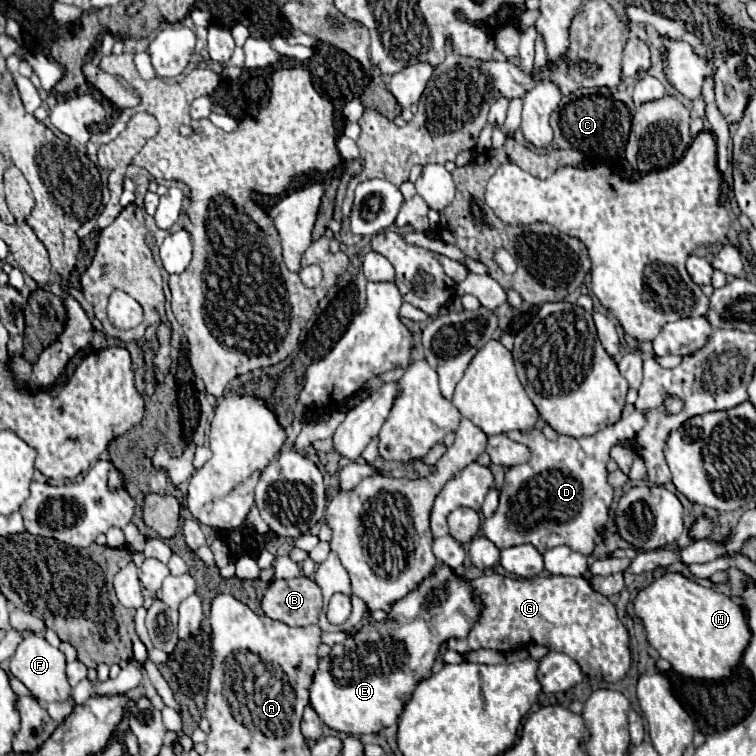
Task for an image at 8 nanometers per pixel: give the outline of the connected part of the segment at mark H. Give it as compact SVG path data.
M663 574L661 578L653 580L645 590L641 590L637 594L635 612L643 620L651 646L659 652L661 658L671 662L675 672L679 672L687 678L697 678L697 680L729 678L733 674L733 670L737 668L737 664L741 662L743 652L751 640L747 616L739 604L735 604L725 594L715 592L713 588L699 586L697 582L693 582L681 574Z

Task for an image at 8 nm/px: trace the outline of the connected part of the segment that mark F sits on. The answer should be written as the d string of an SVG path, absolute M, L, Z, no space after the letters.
M23 634L23 640L17 646L17 652L11 658L9 670L41 702L65 700L71 694L71 686L69 686L69 682L65 678L65 656L61 654L59 648L53 648L45 638L41 638L37 634Z

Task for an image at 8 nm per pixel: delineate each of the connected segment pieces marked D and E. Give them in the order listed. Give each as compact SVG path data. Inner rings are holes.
M633 410L629 416L623 416L617 424L587 436L587 438L571 438L571 436L559 436L557 440L547 440L541 430L529 430L529 432L509 432L509 438L527 446L531 452L531 458L525 464L511 466L509 474L505 472L505 484L501 488L501 498L495 514L491 518L485 518L481 524L483 536L489 538L499 550L531 544L541 554L555 546L569 546L571 550L589 556L595 548L595 538L603 532L609 508L615 498L615 490L607 482L607 462L611 460L611 448L627 440L629 436L635 436L643 426L647 424L647 412L645 410Z
M437 566L433 576L421 584L421 588L413 590L405 600L393 604L389 612L391 620L387 622L369 622L365 624L355 636L349 640L335 644L331 654L319 662L319 670L315 672L311 692L311 708L319 714L321 722L337 732L345 732L351 736L379 732L391 724L395 724L397 716L403 712L405 704L409 702L413 688L431 676L431 668L439 654L439 648L449 638L465 638L469 628L475 624L479 616L477 604L473 604L469 586L463 576L457 576L451 568ZM367 656L383 656L383 670L381 666L369 666Z

